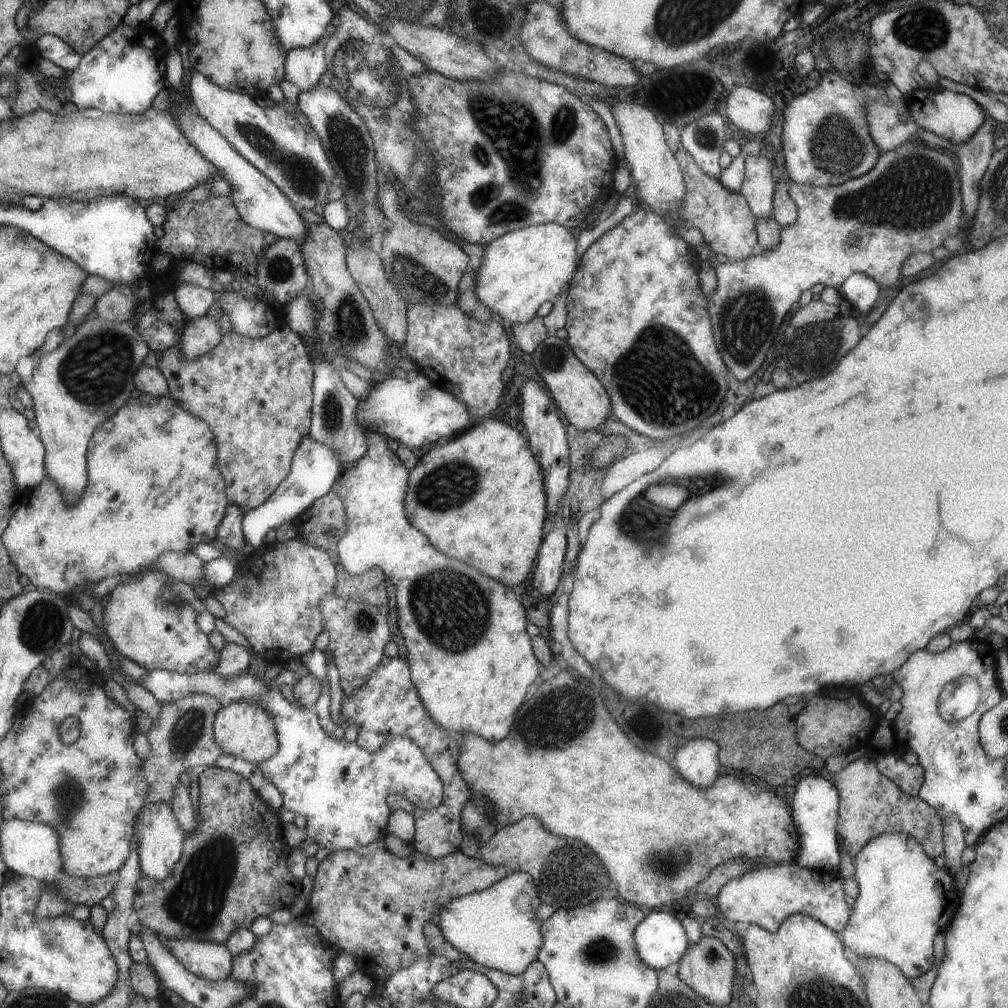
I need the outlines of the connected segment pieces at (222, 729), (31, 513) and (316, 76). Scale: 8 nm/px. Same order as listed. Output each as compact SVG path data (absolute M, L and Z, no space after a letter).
M234 701L227 707L222 707L213 722L213 737L220 752L224 749L228 754L254 764L262 763L279 752L275 719L261 707L260 702Z
M142 393L140 397L132 398L112 420L108 420L108 424L104 424L104 428L99 428L99 430L100 432L97 432L92 439L89 450L90 482L79 503L70 507L64 492L60 490L59 482L48 478L39 487L22 496L20 510L11 519L11 526L4 535L4 542L9 548L10 556L21 574L28 576L34 585L56 591L59 595L74 593L114 574L144 575L164 551L188 553L192 552L190 549L195 544L212 542L216 538L216 530L219 530L220 520L223 520L226 514L226 506L229 505L226 478L221 472L219 462L216 462L219 460L219 449L214 442L215 433L210 430L210 426L204 420L194 418L188 412L184 412L184 408L172 397Z
M318 40L307 47L293 48L287 52L285 78L298 86L300 91L307 91L321 83L327 71L324 40Z

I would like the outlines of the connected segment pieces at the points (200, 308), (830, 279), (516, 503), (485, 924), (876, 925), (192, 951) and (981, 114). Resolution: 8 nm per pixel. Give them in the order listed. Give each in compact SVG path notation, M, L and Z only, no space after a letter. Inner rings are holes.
M186 283L174 290L174 294L187 320L199 319L213 312L215 300L210 289Z
M904 142L902 146L898 146L896 150L885 152L879 156L880 164L876 164L876 168L872 168L872 172L856 178L856 180L848 180L840 186L832 185L827 187L815 187L810 185L801 185L795 183L787 176L789 182L789 193L797 198L799 207L798 218L790 225L781 228L780 240L777 245L774 245L770 250L763 253L752 254L748 258L742 260L732 261L727 263L719 263L716 261L716 254L710 250L708 244L702 244L696 246L696 252L700 251L700 256L704 258L704 261L710 261L713 267L718 272L717 287L716 290L707 297L710 308L711 328L714 330L714 337L716 344L719 347L719 351L723 355L723 359L727 361L728 368L731 368L732 374L740 382L748 380L750 377L756 374L758 368L763 364L768 350L772 346L772 338L776 336L776 332L780 330L780 324L784 322L786 314L790 312L790 308L798 302L802 292L812 289L816 284L824 284L826 287L834 287L839 289L850 274L866 274L870 278L873 278L876 283L882 289L900 290L904 287L902 282L898 282L902 278L903 264L907 258L915 252L922 251L925 253L931 253L934 248L942 246L946 239L950 239L954 235L960 234L960 227L962 222L963 213L963 195L962 195L962 180L958 178L958 172L954 168L954 162L950 158L950 154L944 154L940 150L932 150L932 148L926 148L922 144L916 144L916 142Z
M481 420L447 444L436 446L418 459L410 470L406 495L408 521L424 532L446 556L480 568L493 580L513 587L522 584L536 560L548 527L547 494L542 466L538 466L530 441L502 420Z
M510 871L483 891L452 899L439 912L439 927L444 938L476 964L519 975L538 960L544 944L542 922L536 917L536 908L541 901L537 882L530 874ZM522 902L526 902L528 910L522 910Z
M892 831L875 836L853 858L853 865L855 868L853 879L858 883L859 891L850 922L846 930L841 932L850 954L853 956L858 954L863 959L874 957L887 960L898 965L905 975L916 980L920 974L930 970L934 958L932 956L934 938L940 932L940 928L944 928L944 924L950 922L942 920L946 908L950 906L948 896L944 892L944 878L952 880L954 877L948 876L946 868L938 868L935 859L929 857L923 846L907 832Z
M192 937L160 938L163 945L190 972L211 981L228 978L234 956L226 944L193 939Z
M917 87L904 95L904 102L911 117L921 128L930 130L936 136L942 136L944 140L949 140L951 143L966 143L985 121L986 112L978 102L966 94L955 93L944 88L938 91Z

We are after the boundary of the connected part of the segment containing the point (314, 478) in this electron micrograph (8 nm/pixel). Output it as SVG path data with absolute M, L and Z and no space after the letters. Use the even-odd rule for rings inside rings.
M310 435L302 438L294 451L290 473L280 482L279 488L276 488L266 502L246 511L243 516L243 533L248 544L261 548L268 532L278 529L284 522L296 523L318 498L328 494L339 476L340 466L337 458L333 448L314 440Z

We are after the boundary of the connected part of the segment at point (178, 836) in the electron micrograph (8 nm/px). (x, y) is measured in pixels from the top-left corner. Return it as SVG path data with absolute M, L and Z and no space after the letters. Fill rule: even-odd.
M148 803L138 814L136 830L141 872L153 879L164 880L181 859L186 842L186 832L174 810L168 803Z

